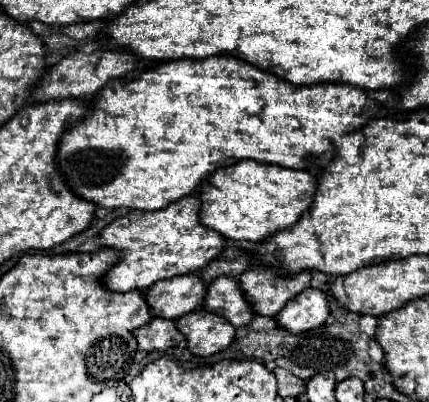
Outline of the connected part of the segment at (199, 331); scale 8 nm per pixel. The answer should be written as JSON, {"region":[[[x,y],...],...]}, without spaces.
{"region":[[[198,308],[176,320],[176,328],[186,336],[188,350],[194,356],[212,356],[226,350],[234,340],[234,326],[224,318]]]}

